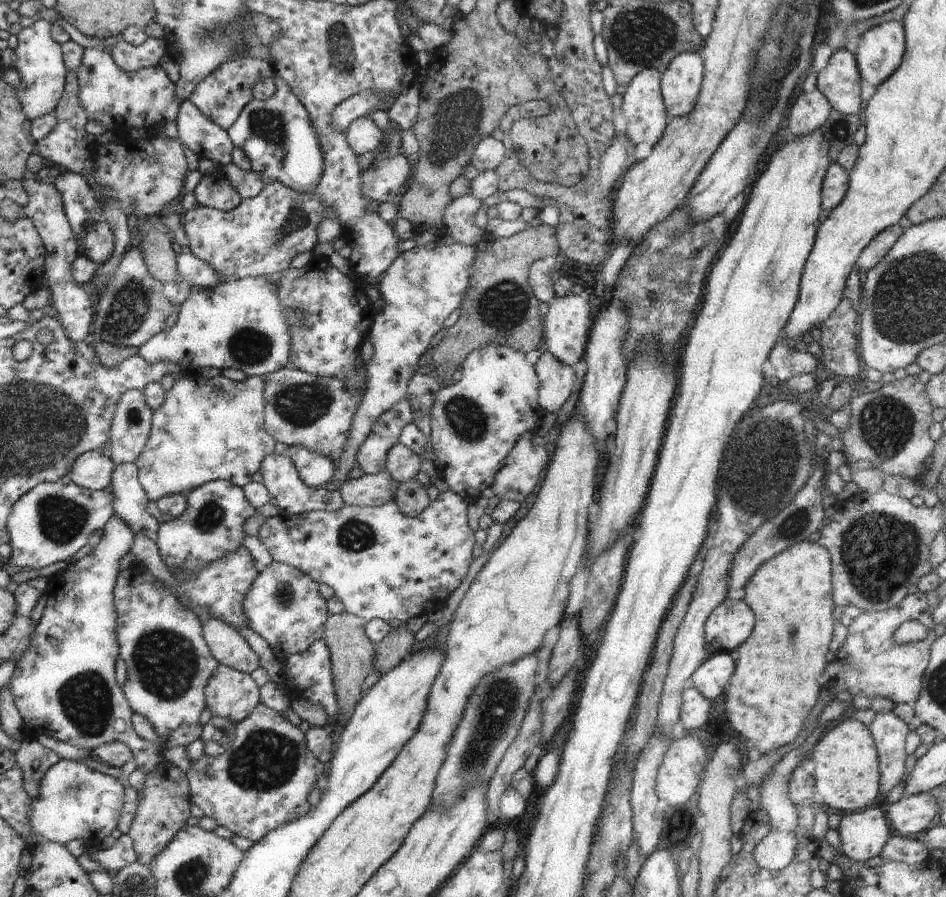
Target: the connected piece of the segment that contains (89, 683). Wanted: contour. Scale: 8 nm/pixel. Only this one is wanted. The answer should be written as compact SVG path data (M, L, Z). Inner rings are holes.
M112 515L101 531L100 542L89 554L68 563L65 570L48 578L48 600L43 616L35 626L35 633L32 633L24 654L15 662L10 686L22 719L24 738L37 740L36 737L44 734L90 752L108 743L122 743L131 750L137 768L148 774L164 760L162 751L136 734L131 721L134 712L114 674L119 644L114 633L118 617L113 592L120 560L130 552L135 534L116 515Z

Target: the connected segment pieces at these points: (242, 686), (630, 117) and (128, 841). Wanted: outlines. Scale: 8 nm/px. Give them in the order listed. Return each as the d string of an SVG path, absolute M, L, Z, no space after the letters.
M218 665L204 688L205 703L213 717L242 722L261 702L259 687L248 673Z
M655 68L642 69L626 86L626 93L623 96L622 110L628 121L626 135L630 142L635 146L640 142L646 142L654 148L655 144L662 138L670 119L661 93L661 72Z
M121 835L114 841L113 846L106 850L96 849L90 853L95 861L108 872L115 873L125 866L137 862L137 854L133 849L132 837L130 835Z

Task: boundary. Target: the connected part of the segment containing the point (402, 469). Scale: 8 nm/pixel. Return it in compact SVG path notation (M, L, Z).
M398 442L388 451L385 468L395 481L405 483L421 470L421 460L410 448Z

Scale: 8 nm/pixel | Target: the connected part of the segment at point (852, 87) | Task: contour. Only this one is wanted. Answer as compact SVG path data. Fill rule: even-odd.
M840 49L833 51L827 66L818 71L817 87L833 109L855 115L862 110L860 81L856 57L850 51Z

